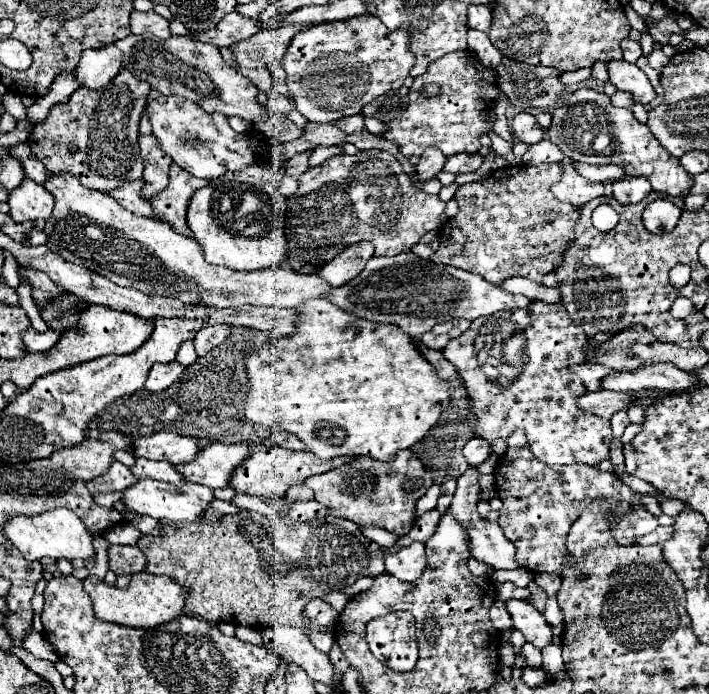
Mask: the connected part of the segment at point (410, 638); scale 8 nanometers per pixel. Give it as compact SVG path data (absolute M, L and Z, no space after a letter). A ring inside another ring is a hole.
M394 611L376 617L366 625L366 641L374 657L394 671L412 671L418 659L414 617L408 611Z

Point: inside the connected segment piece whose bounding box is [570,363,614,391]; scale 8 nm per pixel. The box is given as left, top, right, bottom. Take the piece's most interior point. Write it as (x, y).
(591, 373)

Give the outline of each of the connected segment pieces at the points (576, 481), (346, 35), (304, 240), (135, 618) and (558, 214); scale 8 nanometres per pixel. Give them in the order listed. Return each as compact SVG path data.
M528 446L508 448L502 455L496 477L496 495L502 499L498 525L502 527L506 539L516 545L516 561L524 569L544 571L544 573L562 573L558 567L558 555L564 563L564 543L572 523L580 517L582 509L594 499L610 499L609 512L616 512L618 505L630 505L632 511L614 526L614 539L620 545L634 545L634 539L654 531L658 521L652 513L644 511L640 505L640 493L634 493L626 487L614 473L602 473L590 465L566 465L554 469L554 465L540 463Z
M370 13L346 21L330 21L294 35L286 53L286 87L298 111L314 123L356 115L382 93L400 89L416 57L410 53L406 31L390 31Z
M370 149L358 151L356 155L336 155L326 159L320 167L314 167L300 175L298 191L288 197L286 205L286 241L288 241L288 257L284 261L286 267L296 273L314 275L318 269L340 255L348 245L358 241L370 241L376 249L376 257L394 257L398 253L410 251L414 243L422 235L432 229L440 229L444 225L444 209L446 203L440 201L438 195L426 195L416 189L410 177L402 171L398 159L386 151Z
M146 571L134 573L130 583L122 589L116 585L108 585L102 579L90 575L84 579L84 591L92 599L94 617L106 623L116 623L124 627L140 627L140 629L152 629L182 615L184 601L186 601L186 593L174 579L166 575L150 575Z
M548 163L538 167L516 165L500 169L500 175L490 175L486 177L486 181L460 185L460 189L456 191L460 211L456 217L448 219L446 225L440 229L440 247L430 257L430 261L482 275L488 283L494 285L500 285L508 277L526 277L530 281L542 283L542 277L546 273L552 273L552 269L556 269L562 263L570 241L574 241L574 225L578 221L578 207L566 205L550 193L550 185L558 181L560 175L560 163Z

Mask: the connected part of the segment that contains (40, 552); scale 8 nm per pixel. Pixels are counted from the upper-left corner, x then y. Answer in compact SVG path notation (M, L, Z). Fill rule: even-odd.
M58 507L52 511L44 511L32 517L26 515L16 515L10 517L4 523L4 537L6 541L10 541L14 545L14 549L18 549L22 553L22 557L26 557L28 561L38 561L42 557L52 557L52 559L90 559L94 557L94 547L92 547L92 537L86 531L86 525L82 523L82 519L76 517L76 513L72 513L66 507Z

